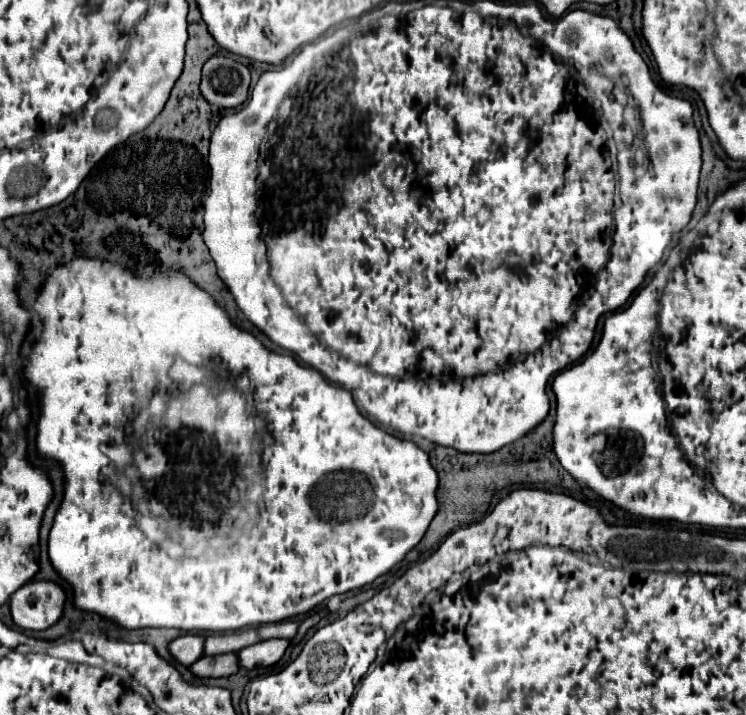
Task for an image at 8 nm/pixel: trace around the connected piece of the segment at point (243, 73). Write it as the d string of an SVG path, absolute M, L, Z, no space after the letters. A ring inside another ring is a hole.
M212 56L202 68L200 90L204 98L218 108L236 108L246 102L250 72L244 64Z

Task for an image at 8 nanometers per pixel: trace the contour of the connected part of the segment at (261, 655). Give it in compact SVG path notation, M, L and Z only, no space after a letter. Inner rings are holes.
M280 638L256 642L256 644L252 644L252 646L238 652L240 666L244 666L248 670L252 670L256 666L272 666L282 658L288 644L290 644L288 640L280 640Z

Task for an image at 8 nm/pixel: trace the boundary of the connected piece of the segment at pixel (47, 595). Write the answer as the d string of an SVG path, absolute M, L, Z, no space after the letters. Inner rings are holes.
M36 580L12 594L10 612L16 626L24 630L46 630L60 620L64 602L66 594L60 584Z

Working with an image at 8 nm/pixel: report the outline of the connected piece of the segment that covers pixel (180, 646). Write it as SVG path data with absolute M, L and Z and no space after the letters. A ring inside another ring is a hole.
M182 634L170 642L170 652L180 664L192 666L198 658L204 656L204 640L206 638L200 634Z

